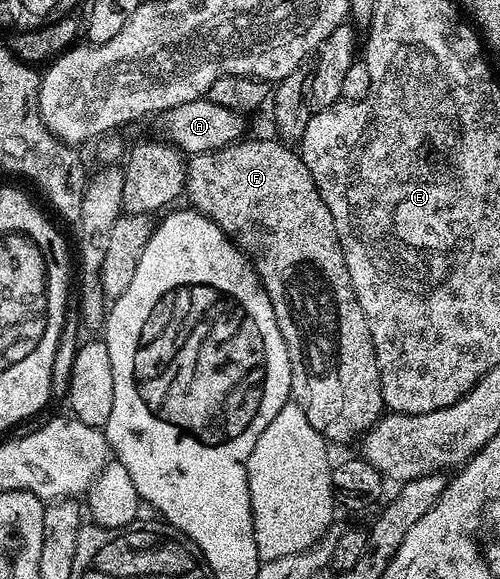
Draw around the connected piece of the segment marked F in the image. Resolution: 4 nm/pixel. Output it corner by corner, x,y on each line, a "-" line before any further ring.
241,138
235,144
219,148
213,152
197,152
187,161
188,183
186,185
186,200
195,211
210,218
219,228
231,238
233,244
252,261
252,267
264,285
264,292
270,298
270,306
274,306
274,318
278,322
278,330
282,330
282,338
290,354
290,370
292,371
291,399
310,418
310,426
318,430
325,440
333,445
344,444
347,440
363,437
371,430
380,417
385,415
386,405
382,398
378,358
374,354
374,342
370,334
370,326
366,322
366,314
362,306
358,306
358,298
354,294
354,286
350,282
350,274
346,266
344,251
338,238
338,230
334,230
334,218
330,218
330,210
326,210
326,202
322,202
322,194
318,194
318,186
314,186
314,178
310,178
310,170
306,170
306,162
300,157
299,151
292,152
287,143
279,139
248,140

